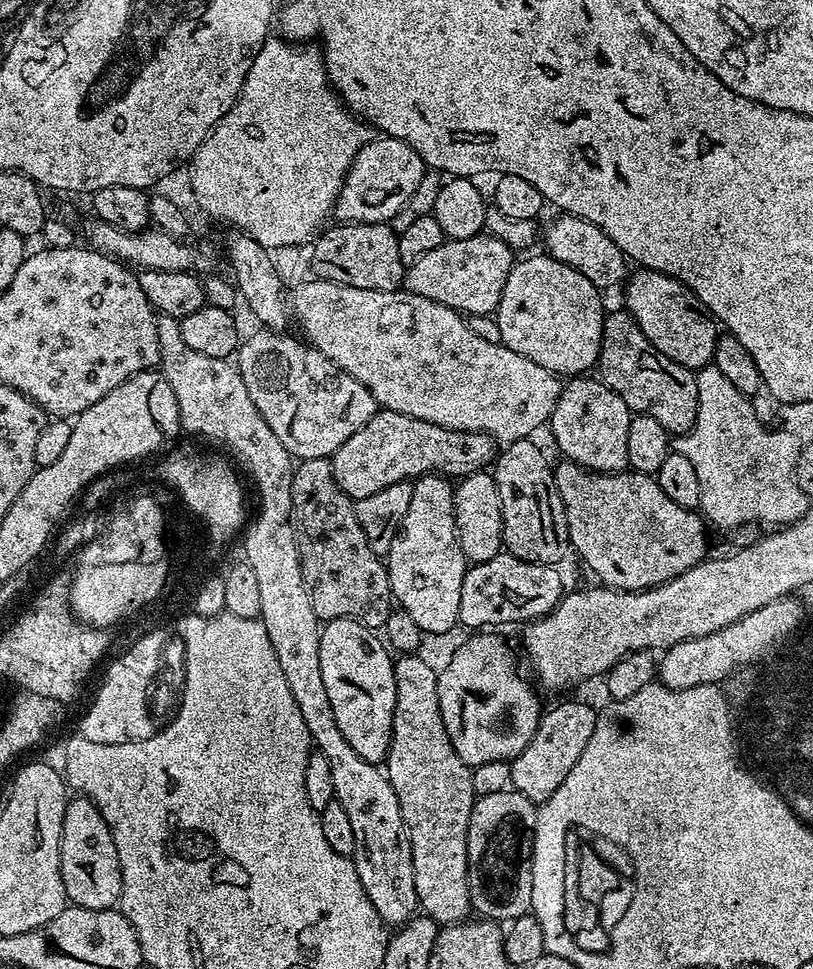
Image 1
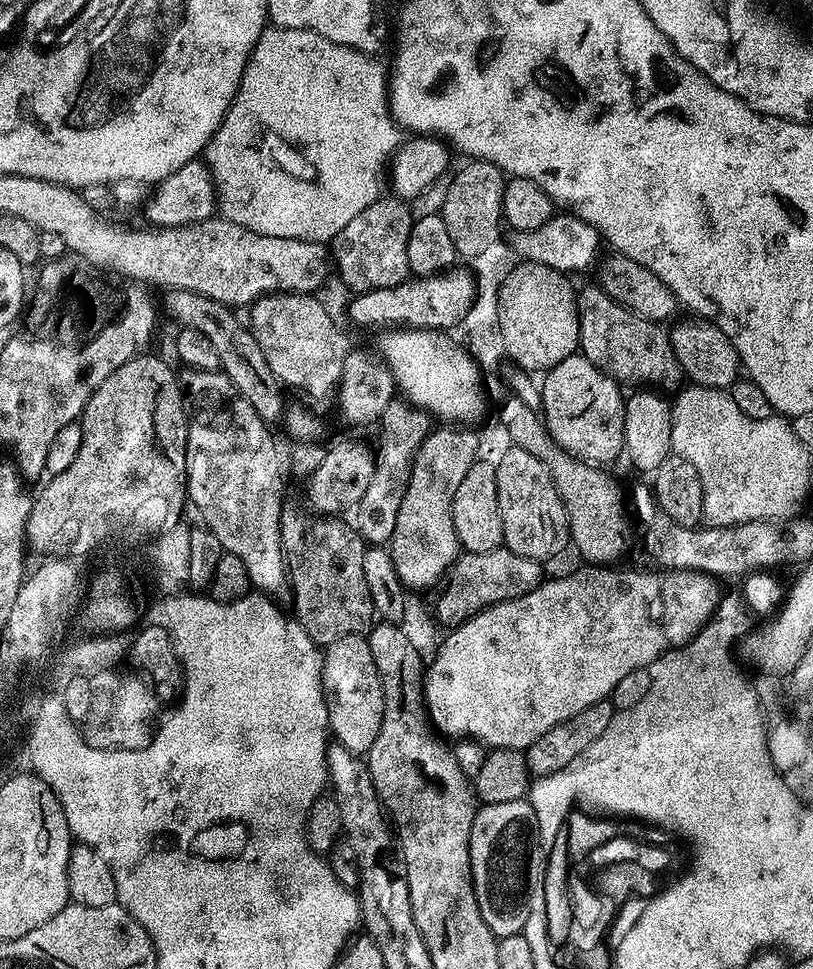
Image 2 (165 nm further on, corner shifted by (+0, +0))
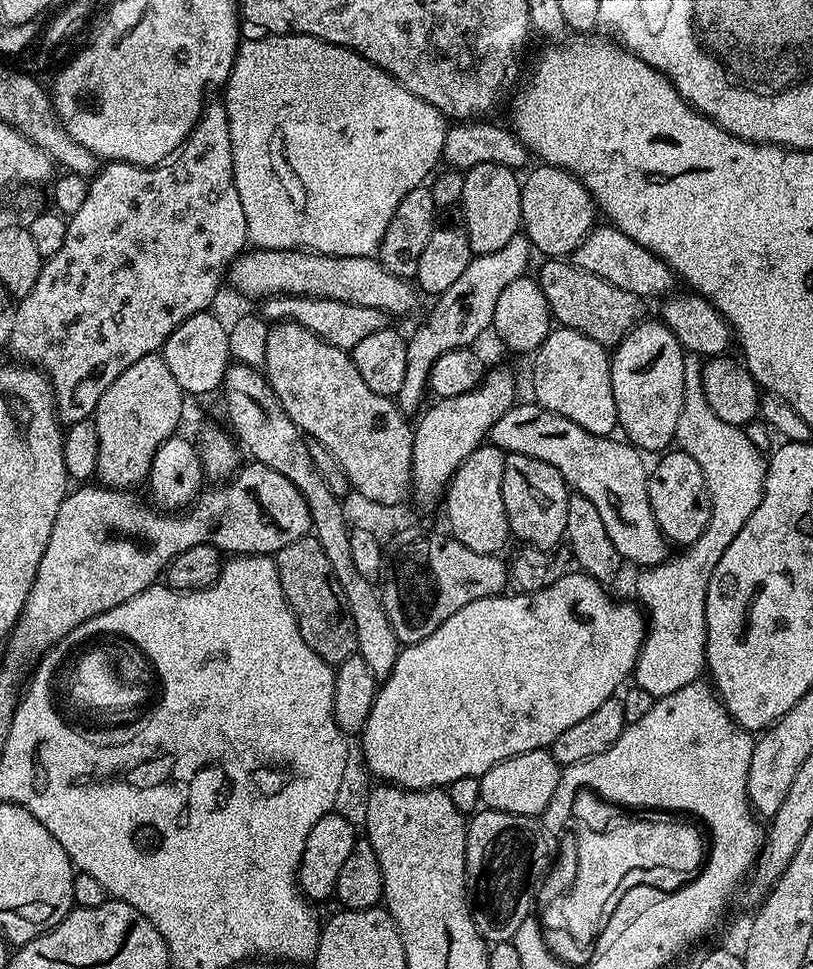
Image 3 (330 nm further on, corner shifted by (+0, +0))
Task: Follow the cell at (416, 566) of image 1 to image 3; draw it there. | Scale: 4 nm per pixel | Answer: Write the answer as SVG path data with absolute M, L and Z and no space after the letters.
M489 367L485 371L484 379L474 390L466 394L458 394L454 398L445 400L437 399L433 408L423 409L424 417L420 421L415 421L412 434L412 492L424 504L432 504L445 495L447 486L452 480L453 474L474 454L474 450L488 440L488 431L510 410L513 404L517 403L516 396L516 376L508 368Z

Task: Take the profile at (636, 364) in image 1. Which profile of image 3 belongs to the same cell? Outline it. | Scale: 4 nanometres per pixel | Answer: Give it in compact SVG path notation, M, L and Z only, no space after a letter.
M548 258L543 263L544 265L540 268L540 276L538 275L538 283L542 294L546 294L548 309L552 311L552 319L557 325L578 330L582 334L586 334L586 338L594 338L594 342L598 342L606 349L611 349L619 344L630 329L635 328L645 319L645 301L641 297L630 294L630 290L622 290L618 286L582 270L578 265L564 258Z

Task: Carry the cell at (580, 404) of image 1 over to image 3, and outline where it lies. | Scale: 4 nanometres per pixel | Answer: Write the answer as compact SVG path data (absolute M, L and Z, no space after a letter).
M556 326L536 349L534 359L536 361L532 364L532 392L536 395L533 396L535 403L554 414L562 414L562 418L570 418L570 422L578 422L582 430L595 436L612 436L617 431L618 410L614 406L612 361L609 349L594 342L594 338L586 338L586 334L578 330Z

